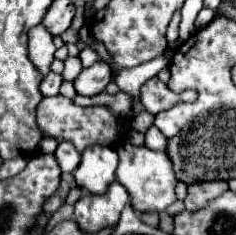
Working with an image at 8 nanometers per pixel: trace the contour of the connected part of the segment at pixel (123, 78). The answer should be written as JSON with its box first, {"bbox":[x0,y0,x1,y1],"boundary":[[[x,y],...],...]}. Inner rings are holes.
{"bbox":[114,56,168,114],"boundary":[[[156,56],[136,68],[124,68],[116,74],[114,82],[120,86],[122,92],[128,92],[130,96],[134,96],[134,102],[132,102],[132,110],[134,114],[138,114],[142,110],[142,104],[140,104],[140,96],[138,96],[138,90],[140,86],[150,80],[152,76],[156,76],[162,68],[168,66],[168,58],[166,56]]]}

